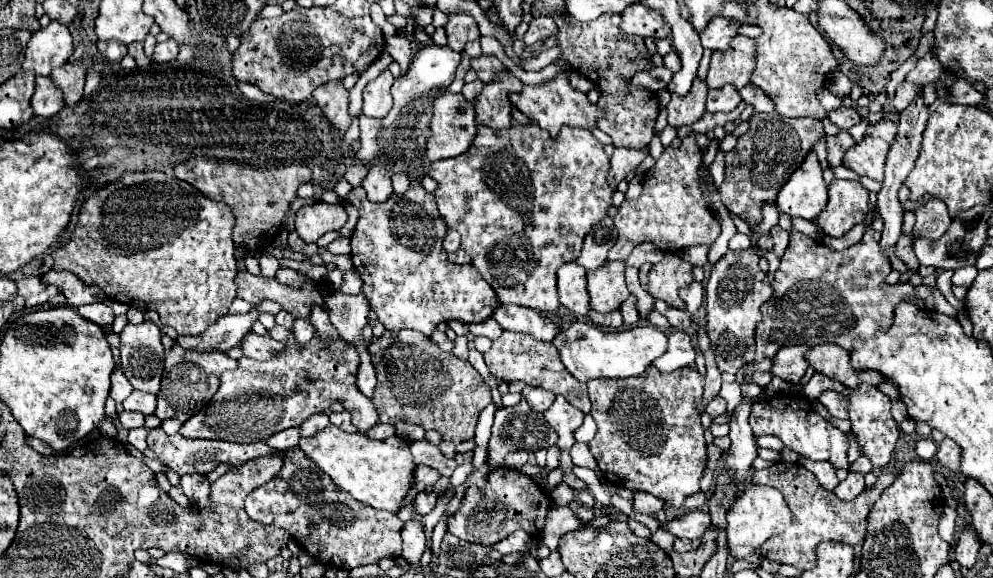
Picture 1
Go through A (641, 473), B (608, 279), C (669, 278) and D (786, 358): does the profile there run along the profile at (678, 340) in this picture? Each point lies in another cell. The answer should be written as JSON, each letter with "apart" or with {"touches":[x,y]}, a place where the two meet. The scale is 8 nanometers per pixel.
{"A":{"touches":[670,371]},"B":"apart","C":"apart","D":"apart"}

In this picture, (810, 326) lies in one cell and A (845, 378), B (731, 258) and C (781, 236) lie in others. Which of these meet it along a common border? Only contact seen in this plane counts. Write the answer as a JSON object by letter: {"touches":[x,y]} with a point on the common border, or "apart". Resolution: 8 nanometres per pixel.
{"A":{"touches":[830,343]},"B":{"touches":[761,310]},"C":{"touches":[787,245]}}

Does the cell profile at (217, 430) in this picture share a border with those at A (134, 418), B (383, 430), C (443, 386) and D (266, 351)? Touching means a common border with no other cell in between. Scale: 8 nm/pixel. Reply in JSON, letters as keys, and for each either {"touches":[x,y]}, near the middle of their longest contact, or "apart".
{"A":"apart","B":{"touches":[371,427]},"C":{"touches":[375,409]},"D":{"touches":[268,359]}}

